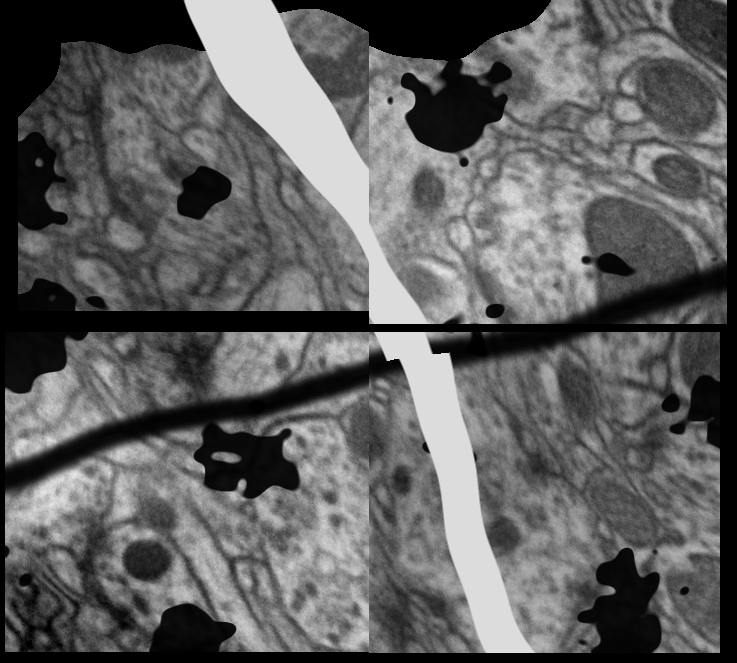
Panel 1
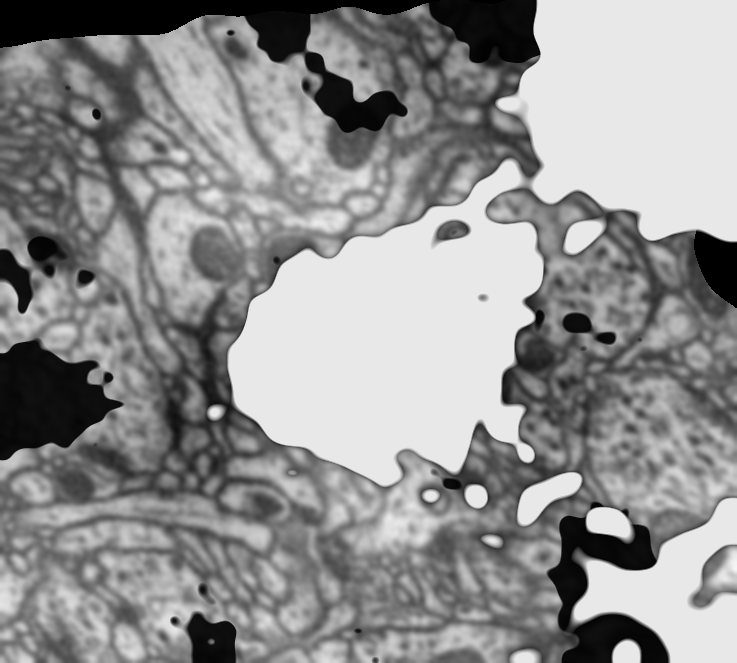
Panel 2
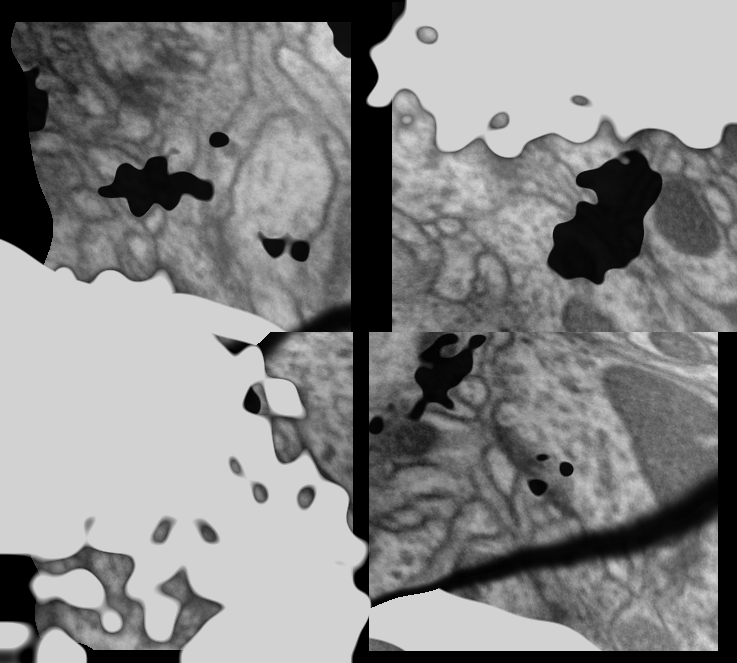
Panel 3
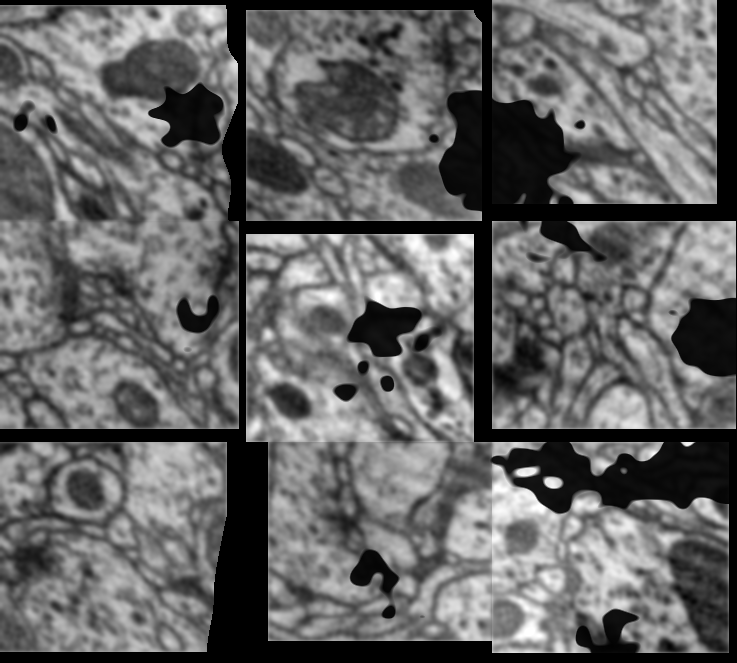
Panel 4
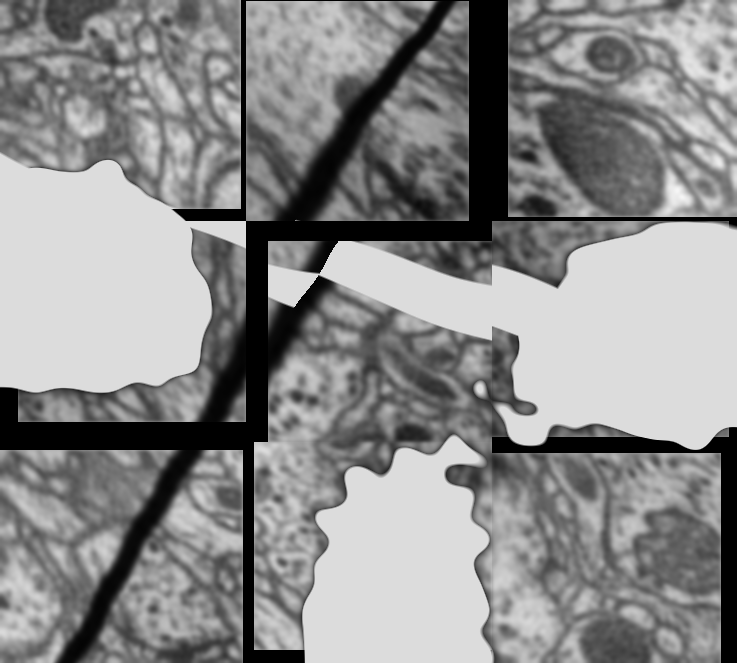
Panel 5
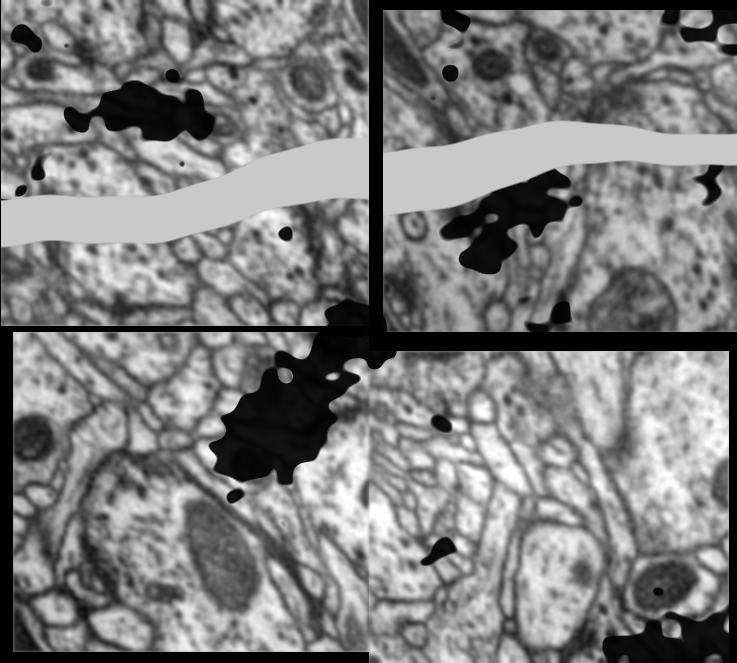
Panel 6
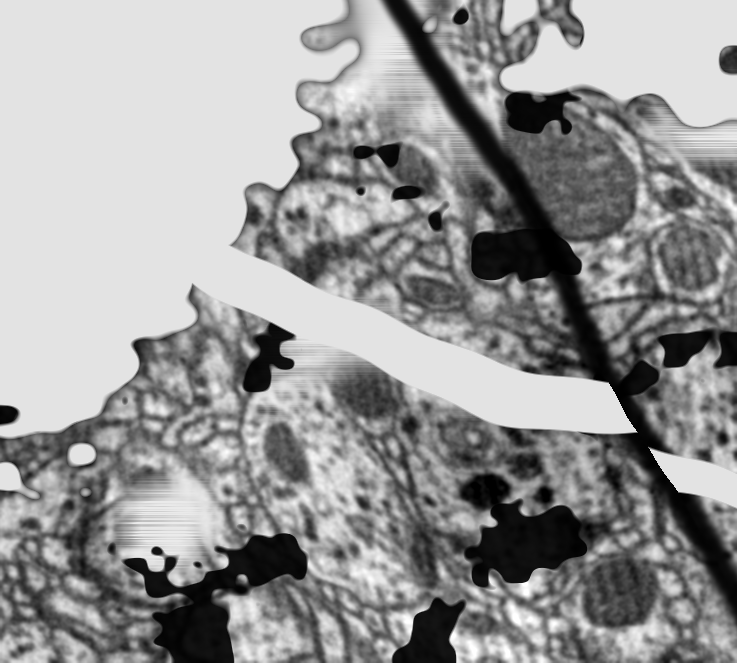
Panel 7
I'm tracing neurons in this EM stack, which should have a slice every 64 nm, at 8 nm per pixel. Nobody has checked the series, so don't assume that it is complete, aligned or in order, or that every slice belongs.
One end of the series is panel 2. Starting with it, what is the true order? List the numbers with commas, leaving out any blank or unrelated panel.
2, 6, 5, 4, 3, 1, 7

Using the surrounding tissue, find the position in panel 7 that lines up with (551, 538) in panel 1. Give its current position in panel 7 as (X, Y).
(544, 482)

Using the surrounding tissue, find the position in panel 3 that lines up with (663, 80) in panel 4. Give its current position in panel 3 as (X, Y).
(300, 429)

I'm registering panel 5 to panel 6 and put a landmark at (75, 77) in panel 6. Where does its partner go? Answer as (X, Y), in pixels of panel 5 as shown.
(143, 485)

